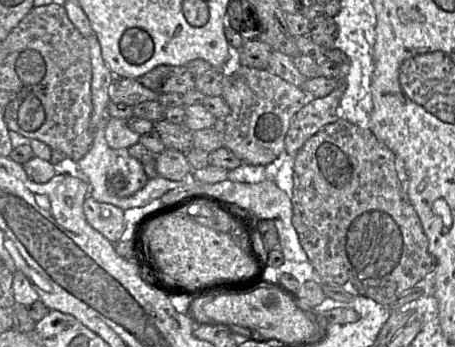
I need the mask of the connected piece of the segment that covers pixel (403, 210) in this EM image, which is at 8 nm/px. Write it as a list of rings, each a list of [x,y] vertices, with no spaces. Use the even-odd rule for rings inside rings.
[[[338,119],[322,127],[297,152],[294,158],[291,197],[293,227],[298,234],[302,248],[308,256],[308,261],[312,264],[323,282],[337,284],[354,296],[364,296],[387,307],[401,297],[403,293],[423,280],[427,274],[433,274],[436,267],[436,260],[429,252],[428,239],[423,231],[421,222],[405,195],[398,178],[395,161],[396,155],[369,128],[363,128],[347,120]]]

